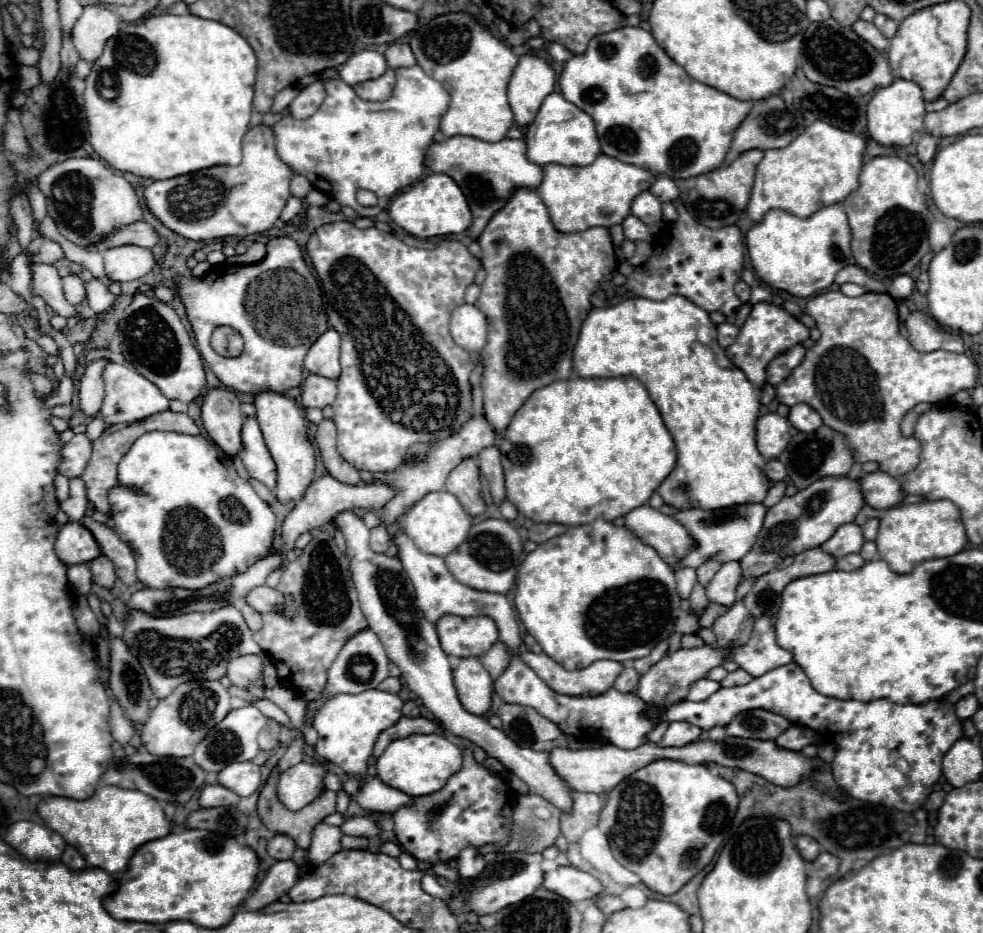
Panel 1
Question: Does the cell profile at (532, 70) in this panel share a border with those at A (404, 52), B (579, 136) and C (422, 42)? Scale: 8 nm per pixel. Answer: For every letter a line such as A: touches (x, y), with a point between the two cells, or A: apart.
A: apart
B: touches (538, 109)
C: touches (506, 92)

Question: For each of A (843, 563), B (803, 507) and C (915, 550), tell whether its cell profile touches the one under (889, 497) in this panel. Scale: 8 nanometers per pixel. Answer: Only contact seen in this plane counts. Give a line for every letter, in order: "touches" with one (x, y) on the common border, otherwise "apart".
A: apart
B: touches (861, 491)
C: touches (893, 506)

